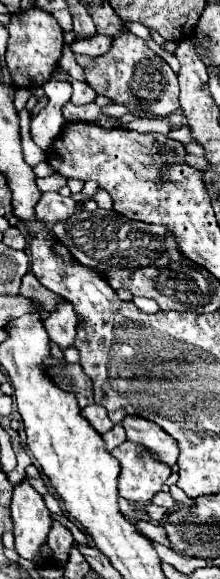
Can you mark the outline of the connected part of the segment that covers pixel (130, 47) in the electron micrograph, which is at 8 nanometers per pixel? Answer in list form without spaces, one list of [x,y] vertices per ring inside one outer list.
[[[129,32],[123,36],[117,36],[115,44],[111,46],[111,52],[95,60],[97,60],[97,66],[85,68],[85,76],[87,76],[87,84],[97,94],[115,100],[117,104],[129,106],[131,114],[137,114],[137,116],[163,118],[179,110],[177,76],[171,70],[171,66],[145,44],[143,38],[137,38],[135,34],[129,34]]]

